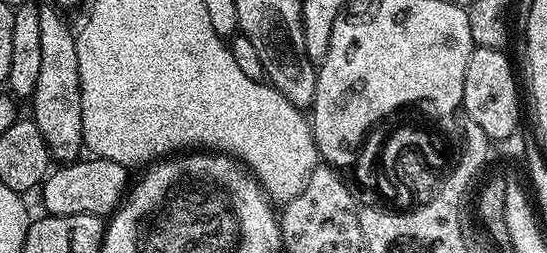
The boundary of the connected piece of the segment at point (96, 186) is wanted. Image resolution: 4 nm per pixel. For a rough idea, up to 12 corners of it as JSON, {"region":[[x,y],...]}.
{"region":[[91,156],[62,163],[40,186],[51,217],[109,218],[131,170]]}

